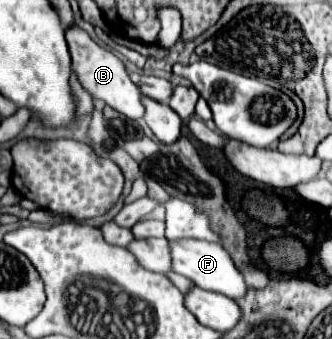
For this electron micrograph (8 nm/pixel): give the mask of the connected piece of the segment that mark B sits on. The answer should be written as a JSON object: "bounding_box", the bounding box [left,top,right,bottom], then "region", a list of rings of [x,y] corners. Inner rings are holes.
{"bounding_box":[66,25,144,119],"region":[[[76,25],[66,27],[66,41],[70,47],[70,55],[72,55],[72,71],[76,73],[80,85],[92,95],[92,99],[102,99],[106,105],[110,105],[118,113],[126,115],[128,119],[142,119],[142,115],[144,115],[144,107],[140,103],[142,93],[130,81],[126,69],[124,69],[124,63],[112,51],[106,51],[104,47],[94,43],[90,39],[90,35]]]}

